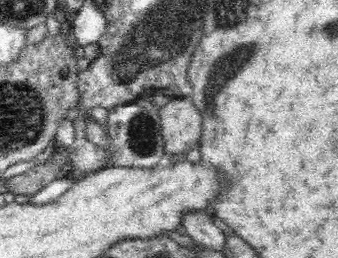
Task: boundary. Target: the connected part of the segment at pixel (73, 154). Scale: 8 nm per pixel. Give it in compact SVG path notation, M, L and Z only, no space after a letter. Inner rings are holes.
M79 116L73 122L76 129L75 142L67 148L69 167L81 171L84 175L107 169L110 166L108 153L88 140L86 127L89 121L90 119Z

